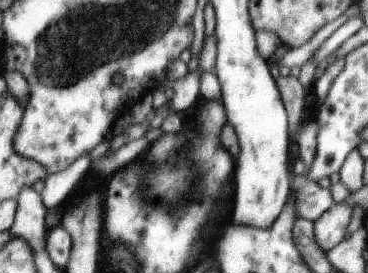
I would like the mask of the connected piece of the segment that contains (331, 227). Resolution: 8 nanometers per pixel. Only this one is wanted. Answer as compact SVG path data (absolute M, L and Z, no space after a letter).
M334 203L313 222L314 225L314 244L318 250L327 253L332 250L348 233L346 226L352 214L352 207L348 204Z

